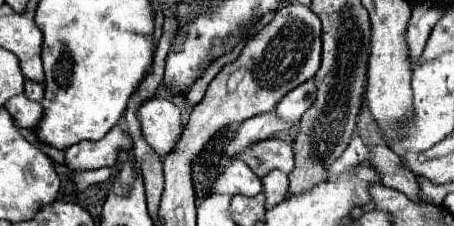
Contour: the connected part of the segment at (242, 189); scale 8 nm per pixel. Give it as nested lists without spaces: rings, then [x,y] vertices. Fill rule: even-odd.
[[[234,159],[208,187],[208,195],[212,193],[228,193],[228,195],[258,195],[262,191],[262,181],[254,175],[244,161]]]

